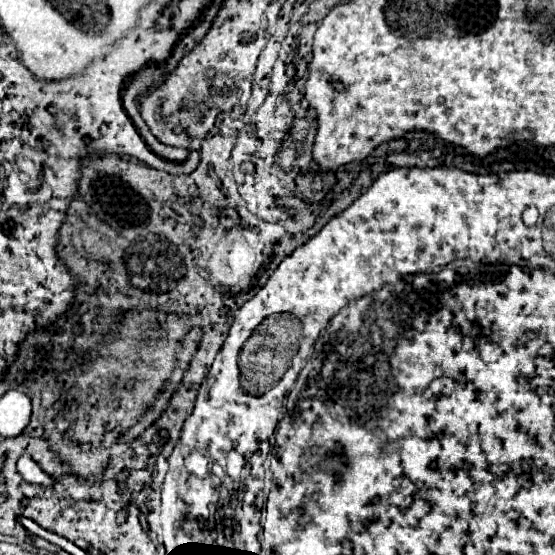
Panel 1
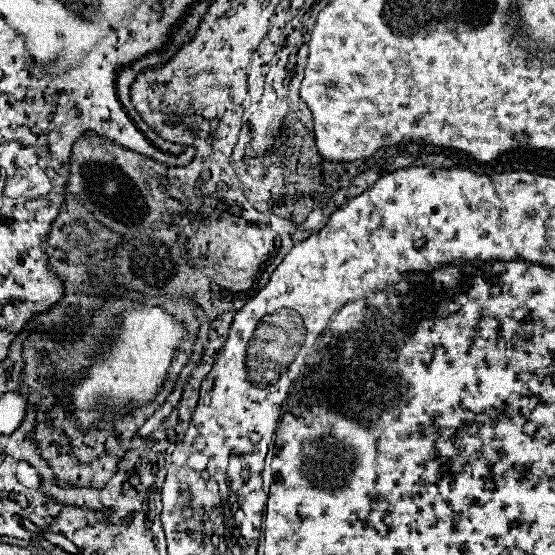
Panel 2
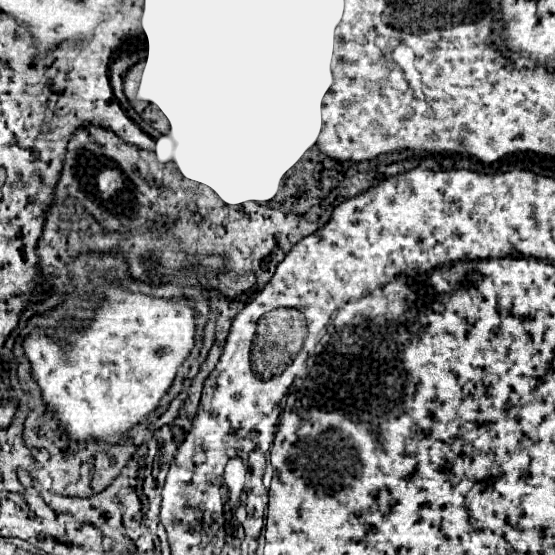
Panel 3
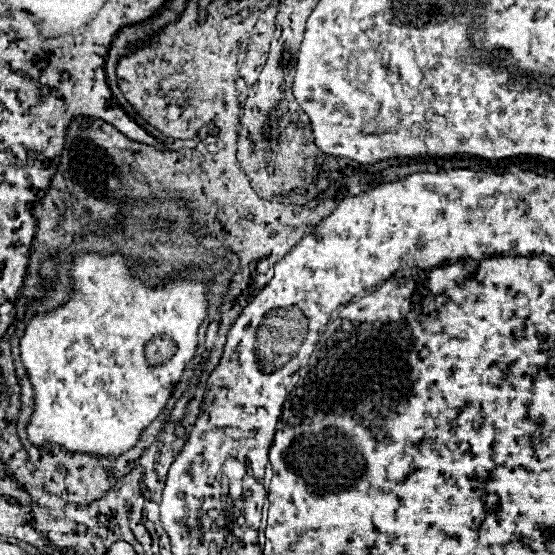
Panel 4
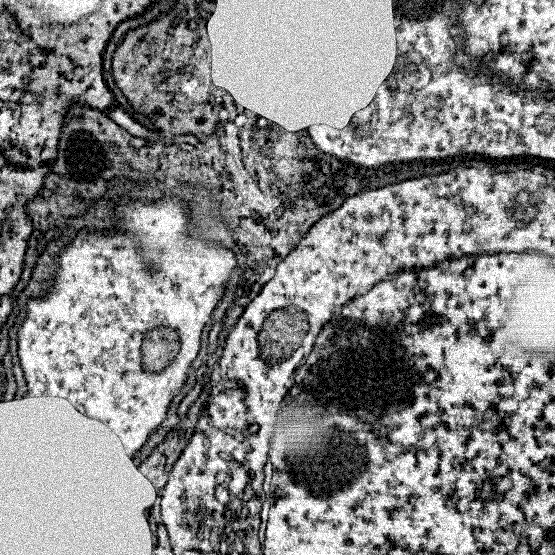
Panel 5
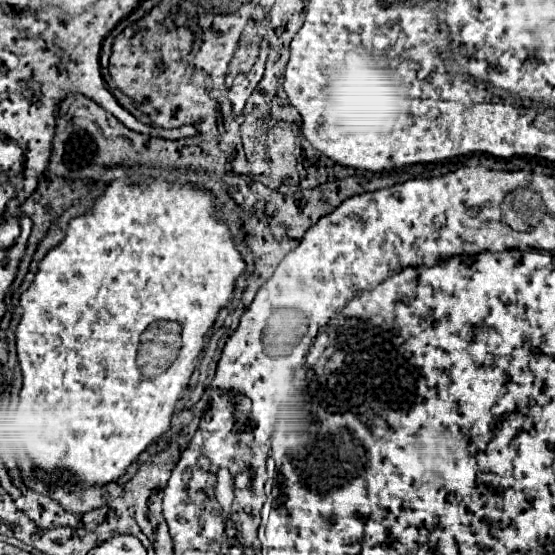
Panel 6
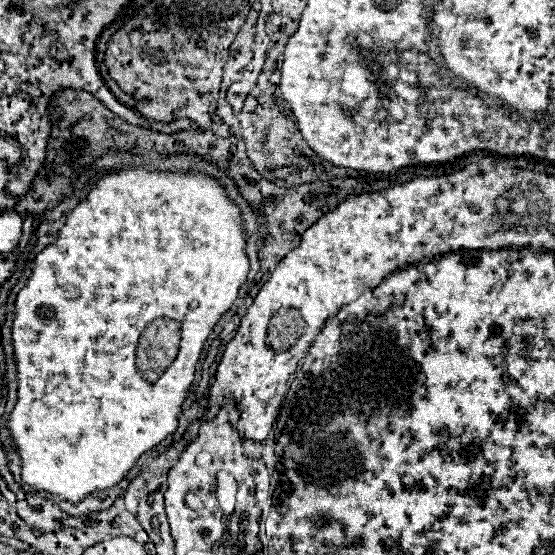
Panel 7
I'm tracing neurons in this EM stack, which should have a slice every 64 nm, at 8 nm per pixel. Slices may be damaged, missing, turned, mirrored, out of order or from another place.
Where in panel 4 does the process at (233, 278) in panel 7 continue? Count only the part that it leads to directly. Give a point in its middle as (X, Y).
(96, 391)

